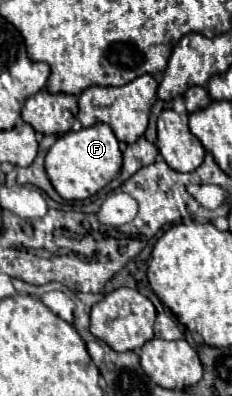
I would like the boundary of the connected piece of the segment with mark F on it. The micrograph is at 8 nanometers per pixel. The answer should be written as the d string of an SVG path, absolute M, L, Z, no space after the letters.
M96 123L92 127L60 135L46 155L46 173L58 195L66 201L92 197L120 173L120 167L122 151L114 131L106 123Z

